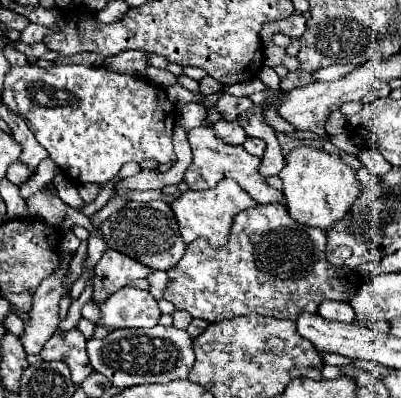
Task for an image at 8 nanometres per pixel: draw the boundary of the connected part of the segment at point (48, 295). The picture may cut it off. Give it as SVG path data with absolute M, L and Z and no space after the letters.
M65 270L51 274L33 292L33 306L27 312L25 330L19 336L27 354L39 354L41 346L53 336L59 324L59 300L63 296L65 274Z

